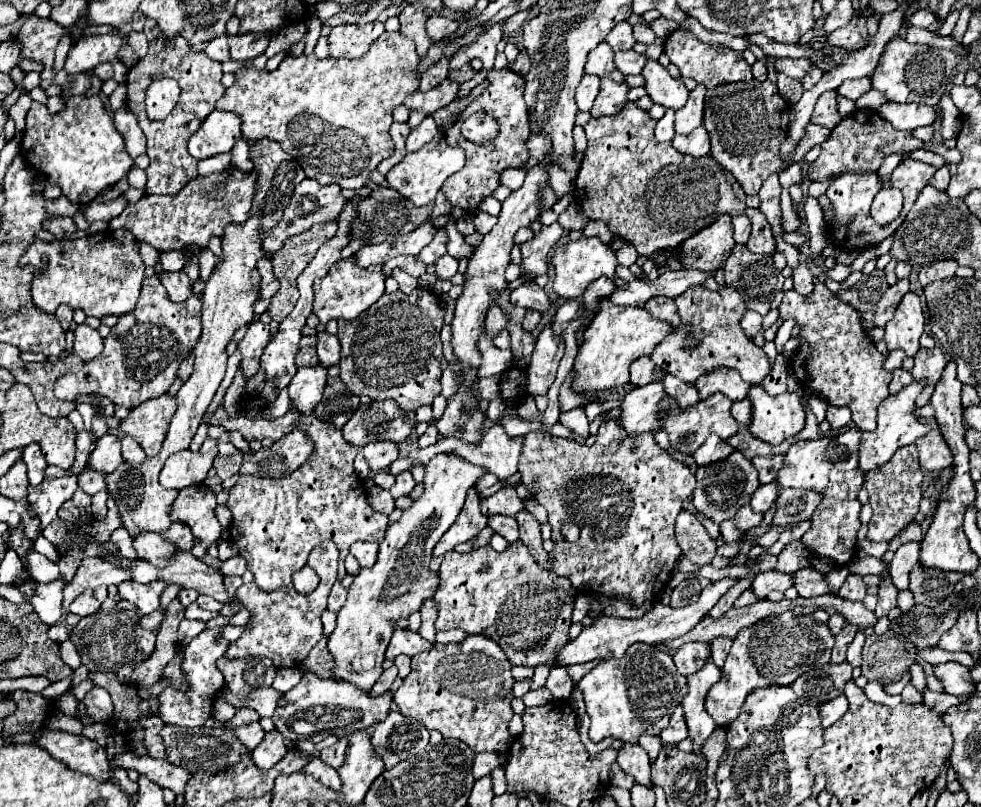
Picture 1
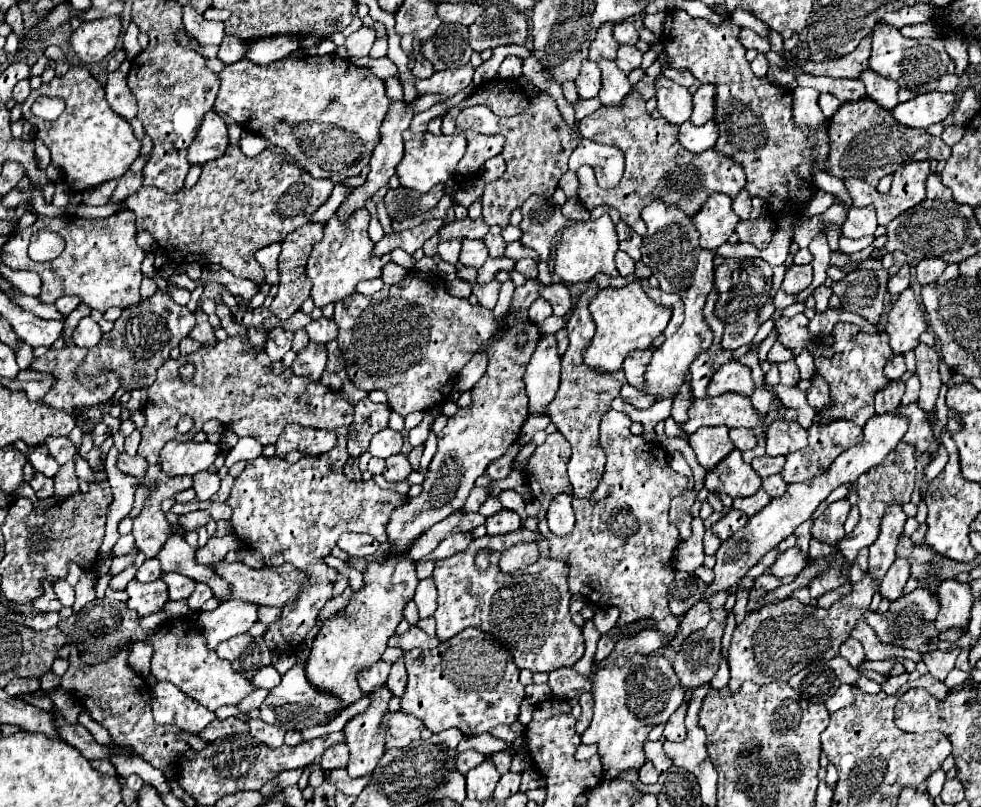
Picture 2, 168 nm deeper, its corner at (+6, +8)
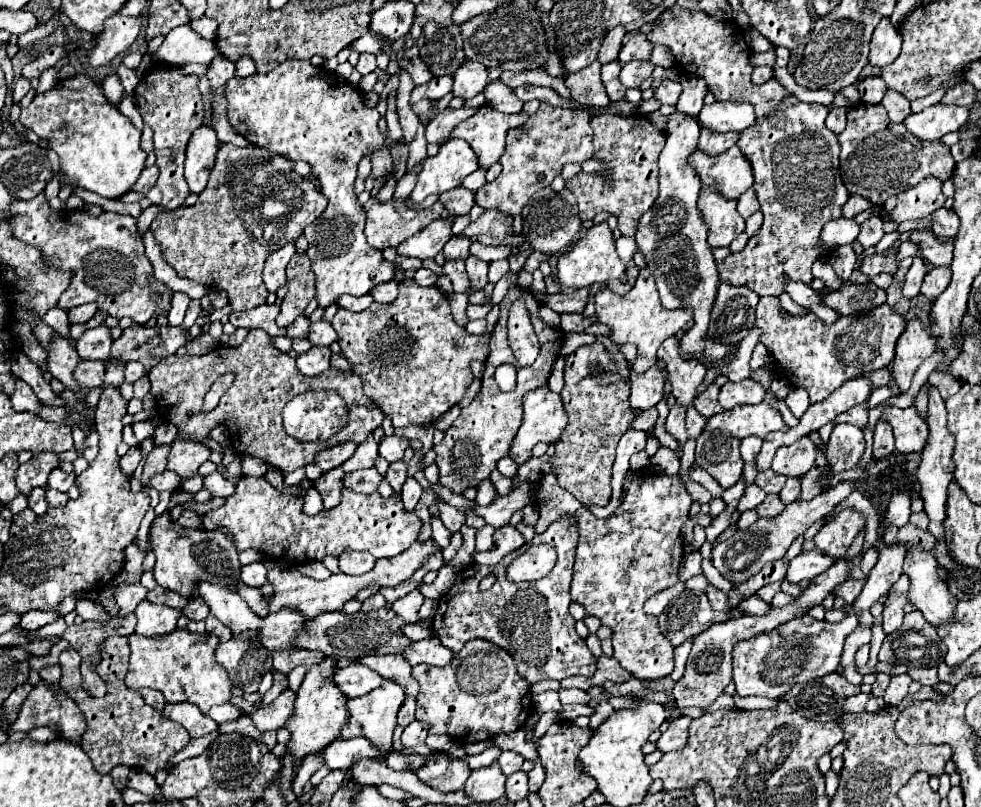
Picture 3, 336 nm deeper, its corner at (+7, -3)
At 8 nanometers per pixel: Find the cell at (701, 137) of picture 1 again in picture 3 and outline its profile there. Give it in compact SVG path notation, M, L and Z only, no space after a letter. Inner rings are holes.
M700 130L700 138L698 138L698 150L708 154L708 156L718 156L724 150L728 150L730 146L734 146L736 138L740 138L738 134L732 132L724 132L724 134L712 134L710 130Z

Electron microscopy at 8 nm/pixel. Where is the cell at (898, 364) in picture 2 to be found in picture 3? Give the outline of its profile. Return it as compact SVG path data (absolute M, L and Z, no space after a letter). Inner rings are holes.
M884 386L884 388L878 388L878 390L874 390L874 392L872 392L872 396L870 396L870 408L878 406L880 402L888 400L890 396L892 396L892 388L890 388L890 386Z

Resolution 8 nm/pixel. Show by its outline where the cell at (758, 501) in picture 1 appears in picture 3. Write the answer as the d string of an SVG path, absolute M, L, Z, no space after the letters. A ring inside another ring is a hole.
M788 478L786 484L784 484L784 488L782 488L782 492L778 496L780 496L780 500L784 504L794 502L800 496L800 480L798 478Z

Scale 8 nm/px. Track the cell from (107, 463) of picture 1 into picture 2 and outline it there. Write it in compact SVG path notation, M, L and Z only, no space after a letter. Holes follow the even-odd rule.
M121 453L121 455L119 455L117 465L119 465L119 469L121 469L123 473L135 475L135 477L141 477L141 473L145 473L147 467L149 467L149 463L147 463L145 457L141 457L141 455L129 457L127 453Z

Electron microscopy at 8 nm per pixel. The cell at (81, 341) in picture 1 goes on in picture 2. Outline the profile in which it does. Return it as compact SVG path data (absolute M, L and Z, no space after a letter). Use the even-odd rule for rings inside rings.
M85 317L85 319L81 319L81 323L77 325L77 329L73 333L73 343L77 347L91 349L101 341L101 337L103 337L103 333L101 333L97 321L93 321L91 317Z

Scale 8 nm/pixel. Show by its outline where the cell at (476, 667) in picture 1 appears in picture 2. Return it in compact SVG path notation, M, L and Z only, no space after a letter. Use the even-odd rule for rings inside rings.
M469 627L433 649L411 649L405 653L409 673L401 711L419 717L431 733L457 727L465 737L491 731L495 725L511 725L519 717L525 685L519 683L519 669L497 639Z

